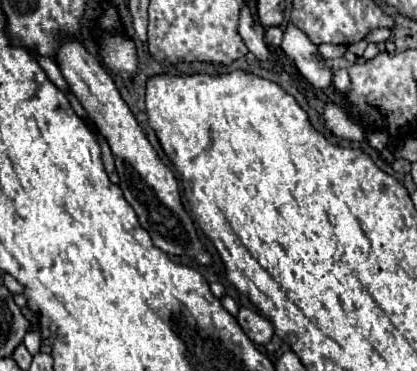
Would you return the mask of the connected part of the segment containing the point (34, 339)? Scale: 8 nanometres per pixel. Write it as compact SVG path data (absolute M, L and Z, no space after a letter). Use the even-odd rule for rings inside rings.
M28 331L24 337L23 343L31 355L38 353L42 346L40 331Z

